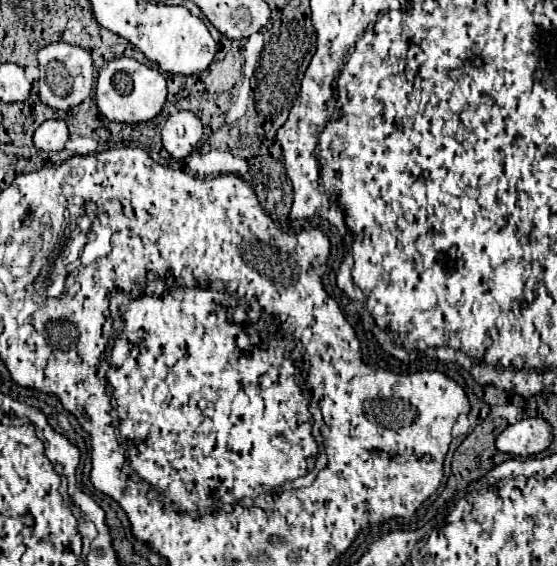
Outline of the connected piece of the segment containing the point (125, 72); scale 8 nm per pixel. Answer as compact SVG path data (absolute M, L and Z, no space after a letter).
M116 58L100 70L96 84L96 102L102 116L110 122L148 122L160 114L166 102L166 80L154 66L146 66L132 58Z

